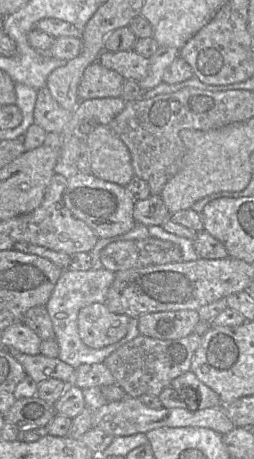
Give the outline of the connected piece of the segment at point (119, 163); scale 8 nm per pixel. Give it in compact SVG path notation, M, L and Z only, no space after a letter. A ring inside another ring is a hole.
M97 124L84 137L89 147L91 173L98 179L125 187L134 177L127 146L109 128Z

